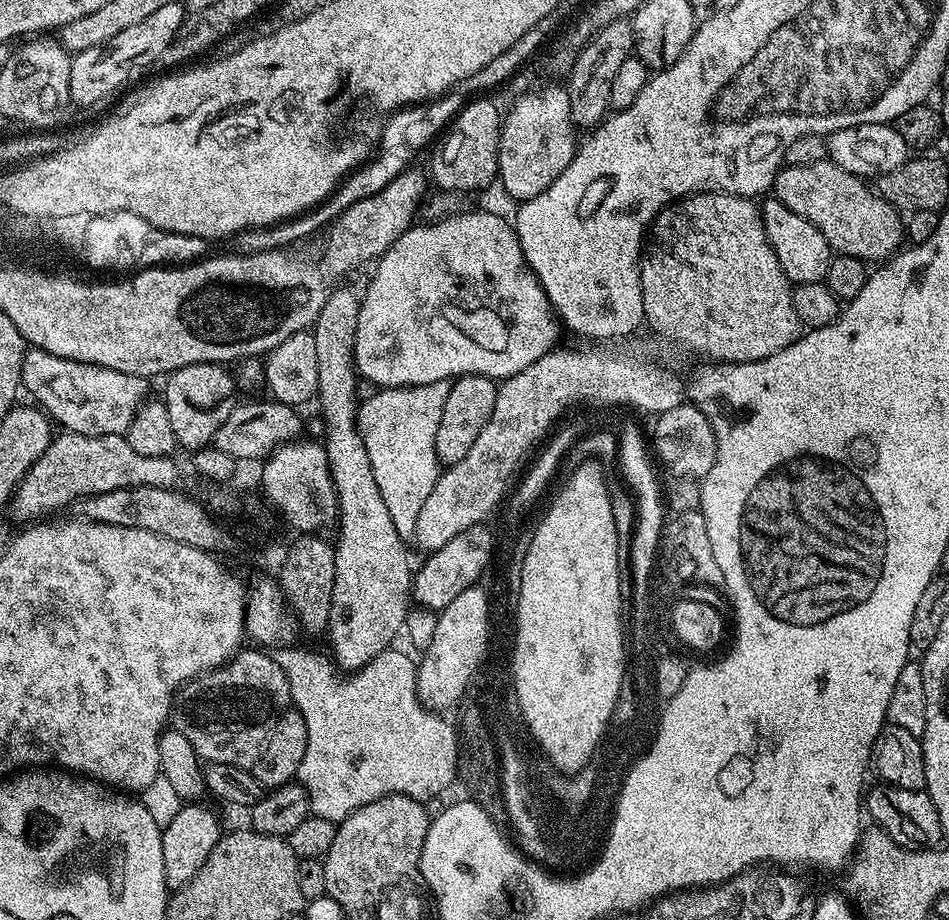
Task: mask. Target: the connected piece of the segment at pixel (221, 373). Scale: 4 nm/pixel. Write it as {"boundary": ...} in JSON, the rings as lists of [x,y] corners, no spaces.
{"boundary":[[[191,364],[182,366],[177,372],[167,373],[162,399],[181,449],[188,448],[189,453],[194,453],[209,447],[215,441],[222,422],[226,422],[232,409],[237,407],[236,386],[228,370],[222,364]]]}

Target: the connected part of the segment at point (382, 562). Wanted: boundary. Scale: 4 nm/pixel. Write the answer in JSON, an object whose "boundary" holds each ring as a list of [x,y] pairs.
{"boundary":[[[333,287],[332,293],[326,298],[326,306],[322,306],[322,310],[318,314],[315,324],[312,325],[310,331],[314,338],[314,358],[316,359],[316,394],[318,397],[318,405],[320,404],[320,412],[324,415],[324,432],[322,443],[326,454],[328,455],[328,472],[332,475],[332,481],[336,484],[336,497],[338,498],[338,506],[340,507],[340,515],[338,517],[338,529],[340,533],[334,541],[334,551],[336,553],[336,565],[334,566],[334,594],[332,595],[332,605],[330,606],[330,618],[328,619],[328,627],[326,629],[326,637],[328,636],[328,644],[332,647],[330,653],[331,659],[334,661],[337,669],[355,670],[365,668],[370,661],[378,654],[382,654],[393,643],[392,640],[396,635],[401,635],[404,627],[404,620],[408,617],[410,611],[410,593],[412,590],[412,581],[414,579],[413,565],[408,565],[408,552],[406,549],[406,541],[398,534],[398,530],[394,530],[394,518],[390,518],[390,510],[386,510],[386,502],[382,502],[382,494],[378,490],[378,482],[374,482],[374,470],[370,466],[370,456],[366,454],[366,448],[360,437],[360,431],[356,428],[356,414],[358,411],[358,396],[356,400],[356,380],[358,381],[358,373],[356,370],[356,355],[354,354],[354,342],[356,341],[356,327],[358,326],[358,310],[360,309],[361,297],[358,292],[352,288]]]}

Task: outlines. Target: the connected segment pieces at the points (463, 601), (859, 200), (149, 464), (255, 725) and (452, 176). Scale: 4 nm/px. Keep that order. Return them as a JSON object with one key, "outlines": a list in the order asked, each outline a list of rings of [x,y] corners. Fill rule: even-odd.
{"outlines":[[[[462,590],[450,606],[438,613],[434,626],[434,638],[423,649],[416,665],[416,693],[420,703],[429,710],[448,710],[451,700],[464,688],[472,668],[478,666],[482,642],[486,640],[486,613],[484,598],[480,592]]],[[[819,160],[813,164],[789,164],[781,167],[776,173],[774,185],[775,199],[782,201],[794,214],[802,214],[806,222],[818,226],[822,230],[822,238],[832,247],[833,253],[842,256],[853,256],[865,262],[884,262],[901,251],[906,240],[906,220],[899,208],[895,208],[886,198],[882,198],[875,187],[868,188],[861,177],[850,174],[850,170],[842,170],[834,161]]],[[[67,430],[61,433],[61,436],[60,433],[53,435],[42,458],[30,466],[8,501],[6,511],[13,525],[24,526],[51,517],[48,516],[51,512],[67,504],[75,505],[89,496],[106,494],[110,490],[138,486],[177,487],[175,459],[166,456],[146,458],[146,454],[138,454],[124,436],[87,436]]],[[[256,651],[260,652],[237,652],[227,664],[205,672],[203,676],[197,676],[176,693],[170,717],[171,727],[186,734],[186,739],[190,746],[194,746],[201,761],[251,769],[264,752],[278,718],[289,707],[292,699],[290,682],[286,674],[282,674],[282,666],[278,666],[278,662],[274,662],[267,651]]],[[[472,98],[465,103],[447,129],[444,145],[432,156],[430,180],[444,192],[480,192],[497,183],[502,112],[496,109],[494,101],[488,99],[492,98]]]]}

